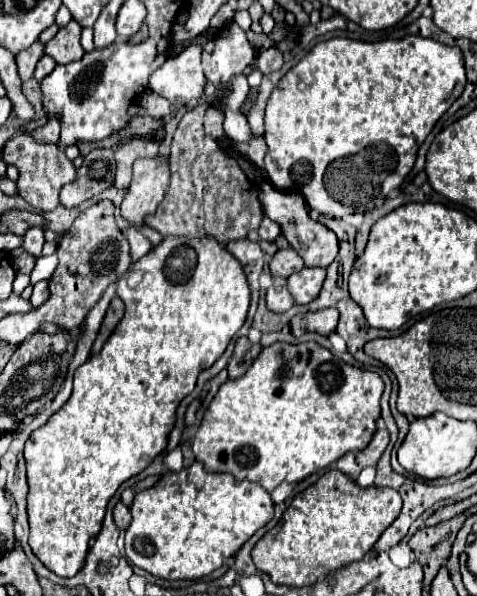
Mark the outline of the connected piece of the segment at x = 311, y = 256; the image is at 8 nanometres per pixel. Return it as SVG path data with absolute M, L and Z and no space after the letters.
M262 182L260 184L260 204L264 208L264 214L270 220L274 220L276 224L280 224L282 234L286 236L290 246L302 256L306 266L328 268L334 262L334 258L338 254L338 238L336 238L336 234L330 228L326 228L324 224L320 224L318 220L310 218L308 206L306 206L304 198L298 192L280 192L270 182Z

